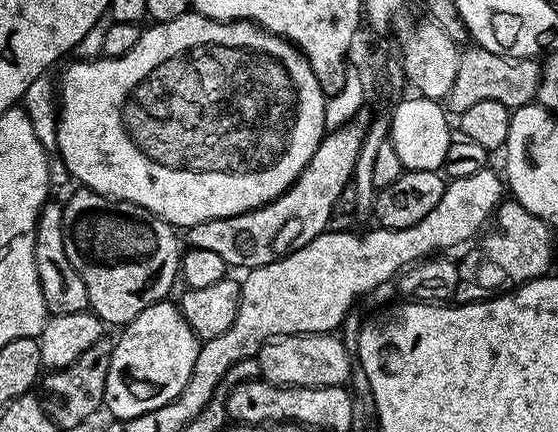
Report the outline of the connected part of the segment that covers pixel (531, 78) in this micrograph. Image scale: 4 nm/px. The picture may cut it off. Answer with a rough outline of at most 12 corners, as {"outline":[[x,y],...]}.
{"outline":[[461,50],[447,99],[459,116],[482,100],[510,108],[537,97],[542,63]]}

